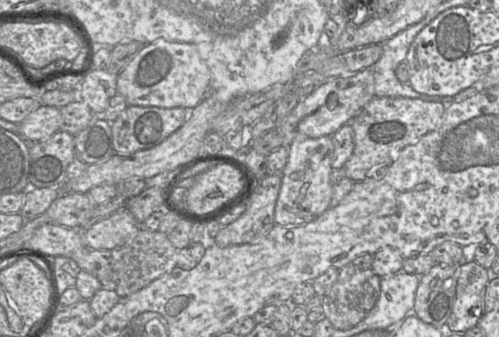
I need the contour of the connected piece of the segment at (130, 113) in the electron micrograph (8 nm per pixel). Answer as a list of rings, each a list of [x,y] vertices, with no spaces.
[[[128,106],[110,124],[114,153],[120,156],[130,156],[137,151],[149,149],[160,144],[186,122],[191,116],[193,109]]]

